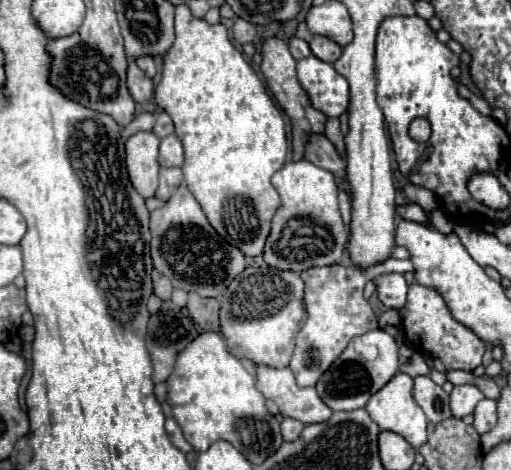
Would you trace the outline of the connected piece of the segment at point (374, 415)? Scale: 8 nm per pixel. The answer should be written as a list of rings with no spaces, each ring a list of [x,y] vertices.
[[[398,372],[384,388],[380,388],[366,404],[366,410],[370,414],[370,418],[380,426],[380,430],[390,430],[400,434],[402,438],[406,438],[414,448],[420,448],[426,442],[426,416],[422,412],[422,408],[414,402],[412,396],[412,388],[414,388],[414,378],[410,374]]]

